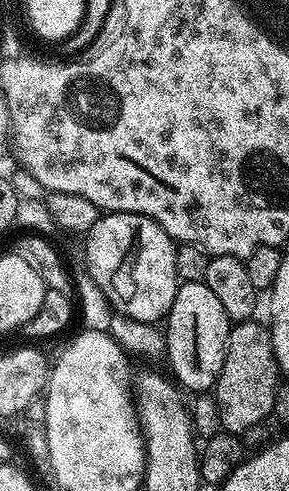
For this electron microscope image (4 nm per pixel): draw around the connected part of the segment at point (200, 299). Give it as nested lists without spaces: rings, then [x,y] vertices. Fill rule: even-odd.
[[[203,281],[200,283],[182,283],[176,293],[176,301],[172,301],[172,309],[164,320],[164,334],[166,337],[165,358],[170,358],[170,367],[173,378],[187,392],[206,393],[213,388],[220,377],[220,369],[224,369],[226,360],[226,342],[230,336],[232,320],[228,313],[224,313],[224,305],[220,305],[219,299],[212,294],[212,289]]]

